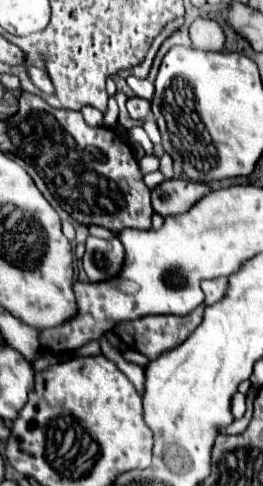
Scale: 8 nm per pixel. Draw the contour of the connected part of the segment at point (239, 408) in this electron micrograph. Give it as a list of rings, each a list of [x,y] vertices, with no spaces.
[[[236,392],[232,398],[231,412],[235,419],[241,418],[246,411],[246,396]]]

